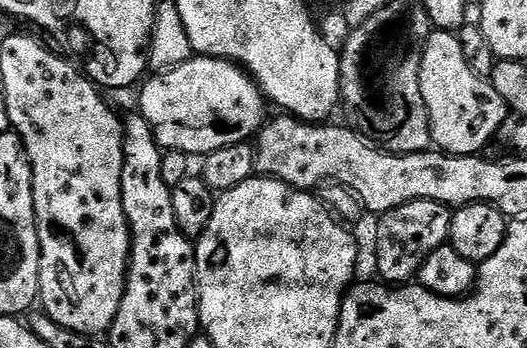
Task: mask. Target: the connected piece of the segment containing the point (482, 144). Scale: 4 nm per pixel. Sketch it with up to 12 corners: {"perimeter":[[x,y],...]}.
{"perimeter":[[452,31],[421,55],[437,150],[479,154],[508,114]]}

